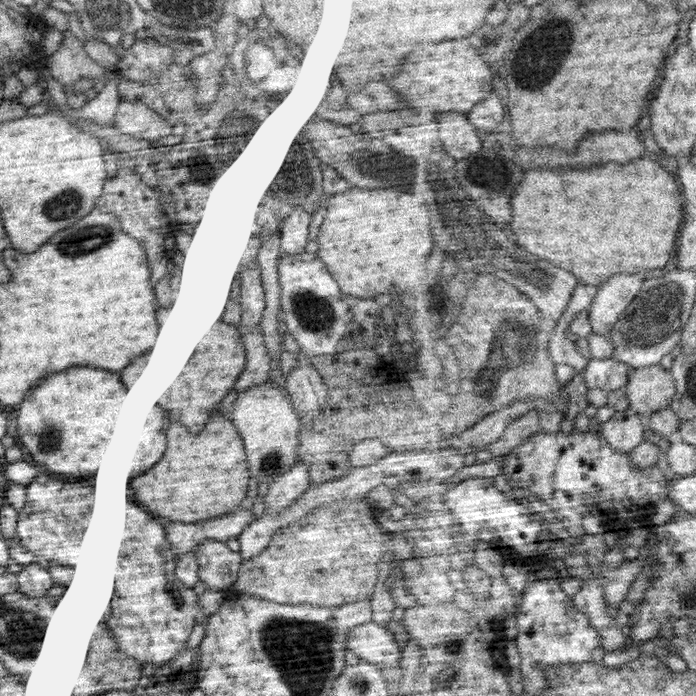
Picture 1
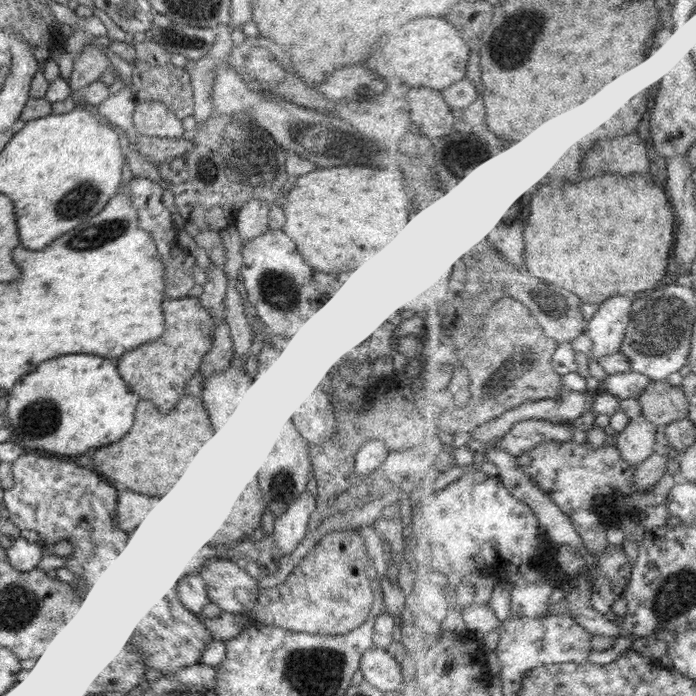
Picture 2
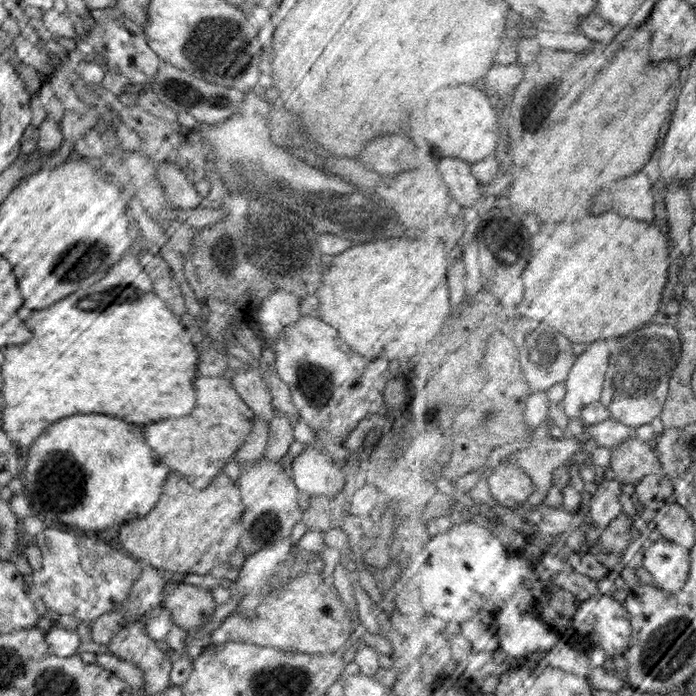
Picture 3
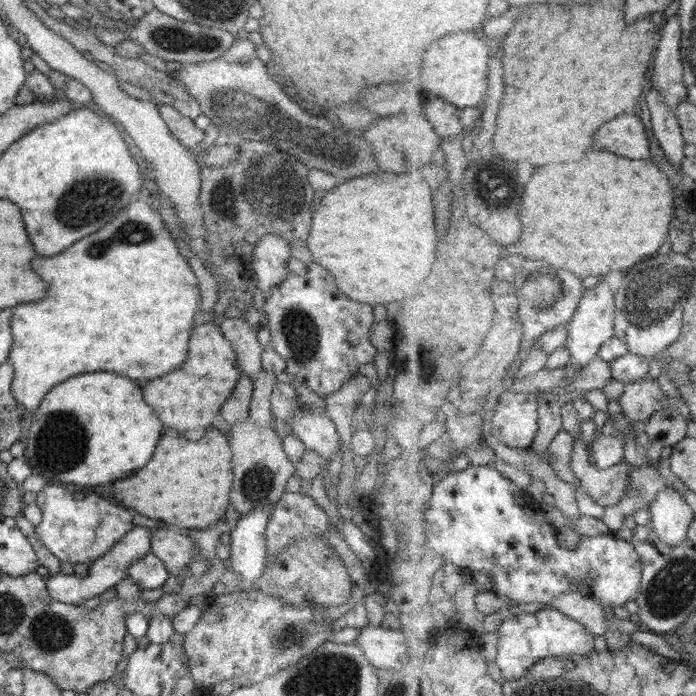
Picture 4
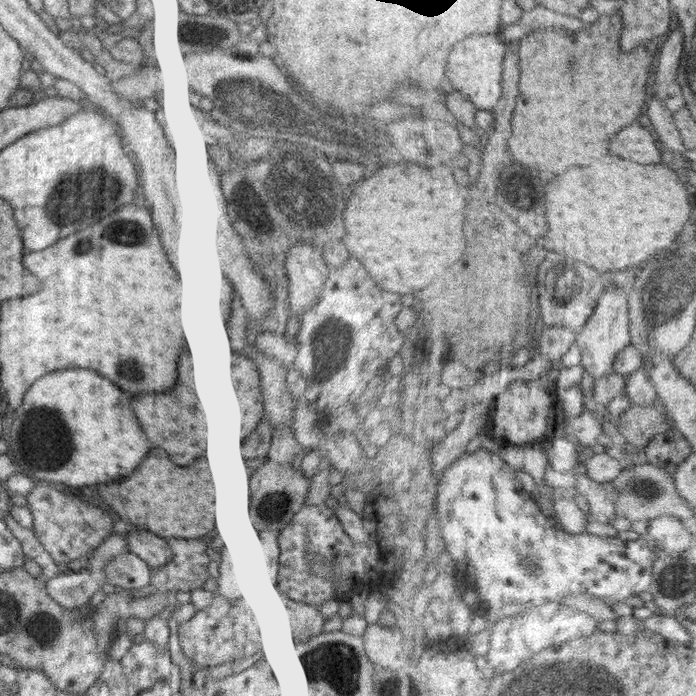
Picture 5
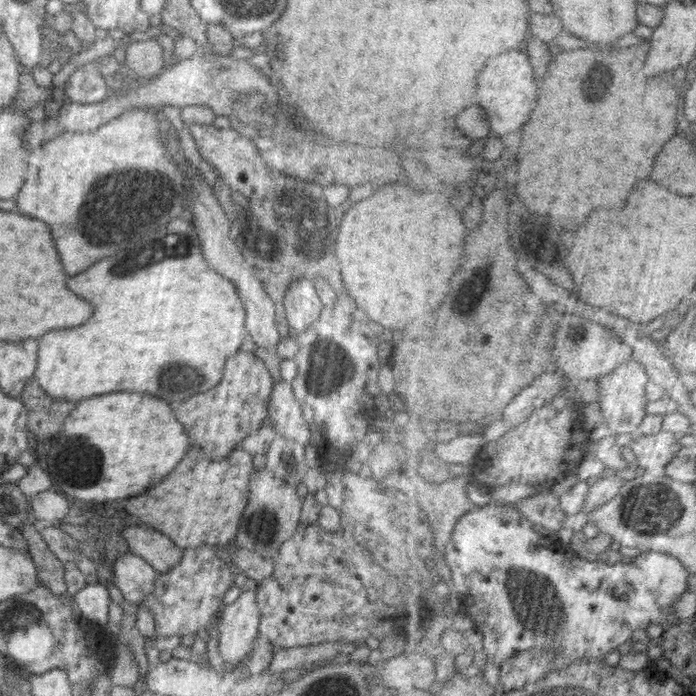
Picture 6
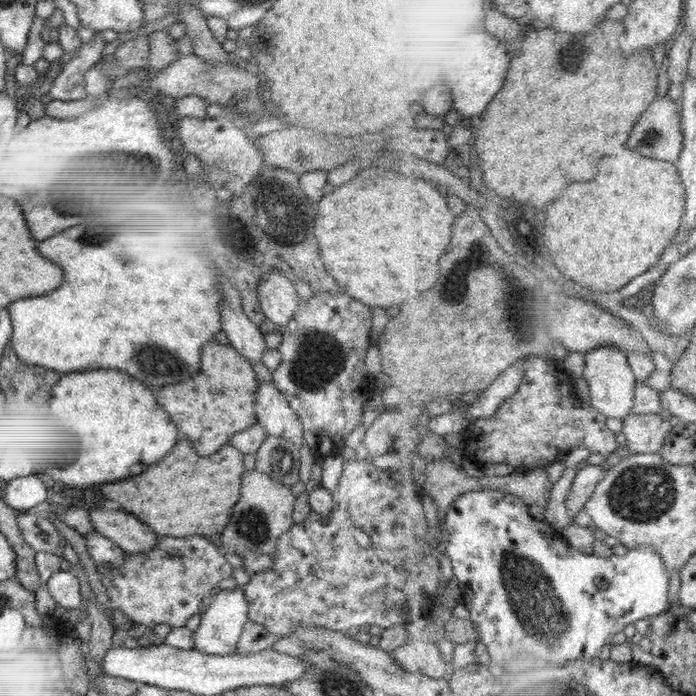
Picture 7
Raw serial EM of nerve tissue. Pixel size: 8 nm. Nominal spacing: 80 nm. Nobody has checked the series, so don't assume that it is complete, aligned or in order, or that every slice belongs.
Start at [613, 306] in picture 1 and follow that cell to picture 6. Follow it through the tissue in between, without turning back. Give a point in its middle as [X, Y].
[623, 393]

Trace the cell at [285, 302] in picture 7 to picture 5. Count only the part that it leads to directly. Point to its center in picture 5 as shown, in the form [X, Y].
[307, 275]

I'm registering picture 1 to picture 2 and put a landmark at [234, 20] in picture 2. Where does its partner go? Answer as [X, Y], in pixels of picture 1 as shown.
[239, 17]

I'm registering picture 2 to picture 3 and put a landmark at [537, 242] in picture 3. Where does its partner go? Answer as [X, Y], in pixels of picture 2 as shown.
[542, 207]

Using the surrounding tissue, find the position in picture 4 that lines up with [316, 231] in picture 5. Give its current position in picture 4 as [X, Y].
[284, 234]

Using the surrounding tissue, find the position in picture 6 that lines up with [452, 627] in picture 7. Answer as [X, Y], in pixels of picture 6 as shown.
[451, 640]

